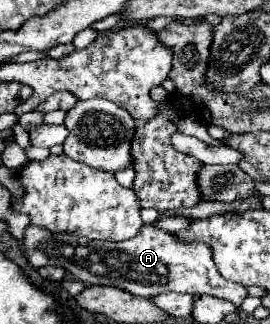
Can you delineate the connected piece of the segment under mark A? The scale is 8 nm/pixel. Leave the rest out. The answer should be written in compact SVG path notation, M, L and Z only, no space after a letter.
M28 225L24 245L28 249L28 259L34 269L46 265L60 265L84 285L112 285L138 297L154 297L170 291L212 295L218 299L226 299L236 307L240 307L240 303L248 297L244 285L226 281L218 273L212 261L210 247L202 243L182 243L174 239L174 233L156 229L152 225L144 225L134 239L126 239L120 243L90 241L84 237L68 233L50 233L42 227Z

